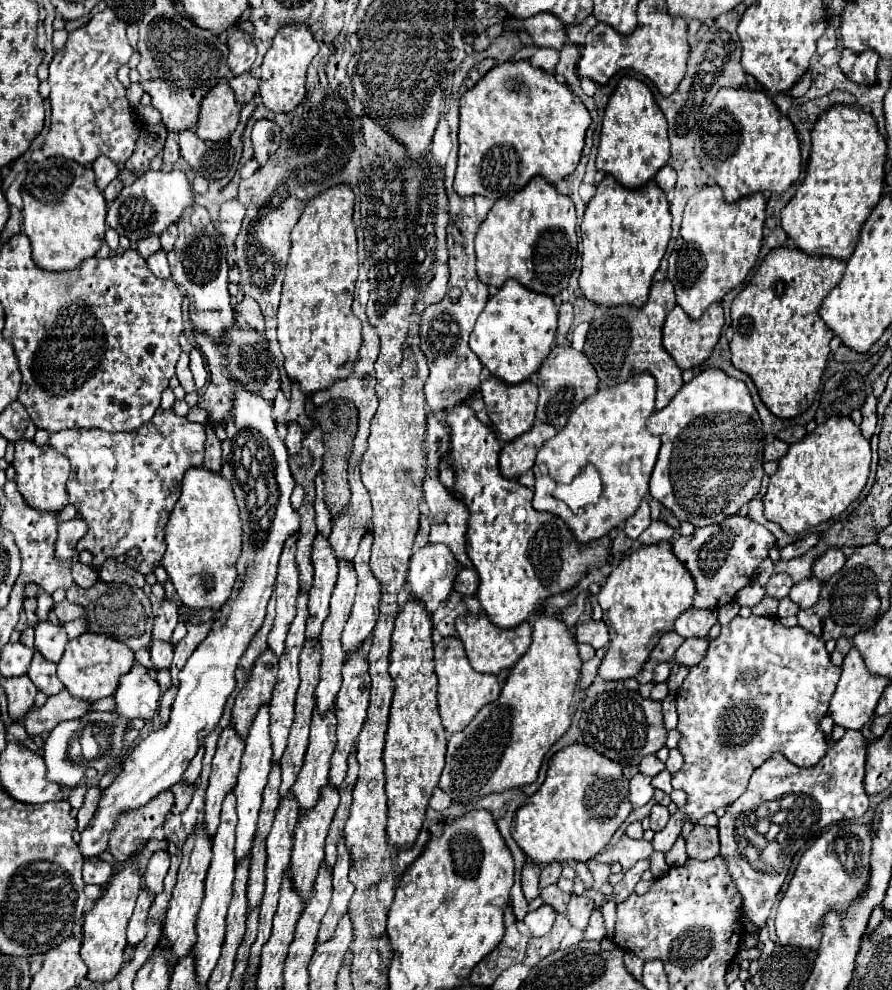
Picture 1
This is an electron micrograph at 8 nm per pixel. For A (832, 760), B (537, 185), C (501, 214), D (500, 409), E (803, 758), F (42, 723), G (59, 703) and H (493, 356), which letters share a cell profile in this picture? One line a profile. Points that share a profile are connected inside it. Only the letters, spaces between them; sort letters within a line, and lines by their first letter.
A
B C
D
E
F G
H

